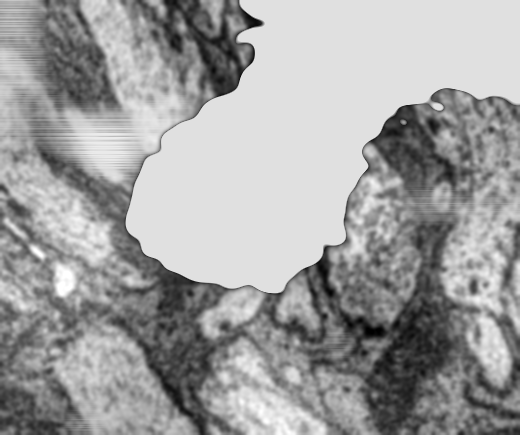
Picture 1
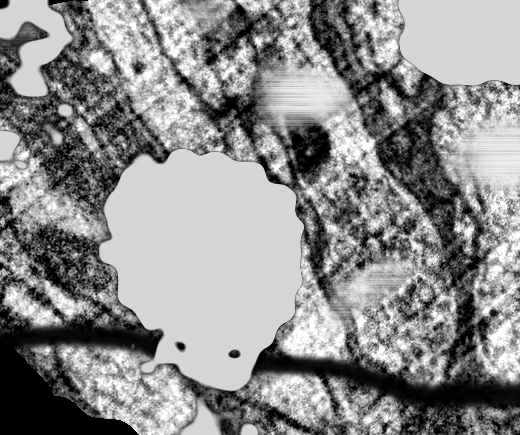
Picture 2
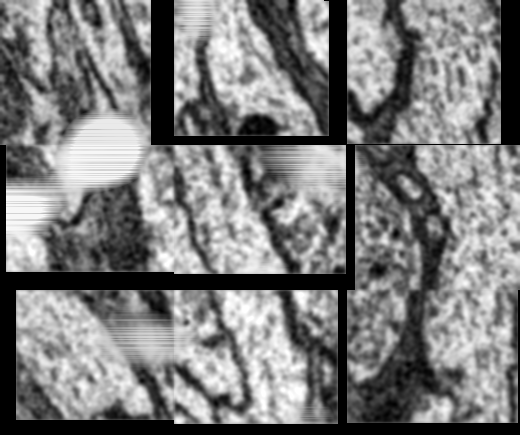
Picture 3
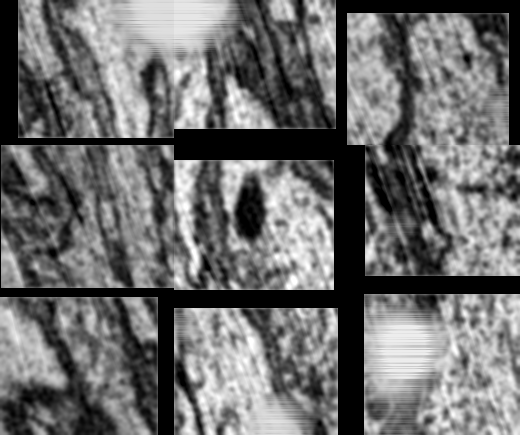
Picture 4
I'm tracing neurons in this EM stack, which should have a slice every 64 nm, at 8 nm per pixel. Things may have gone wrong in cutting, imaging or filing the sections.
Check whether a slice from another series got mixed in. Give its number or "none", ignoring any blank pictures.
none

